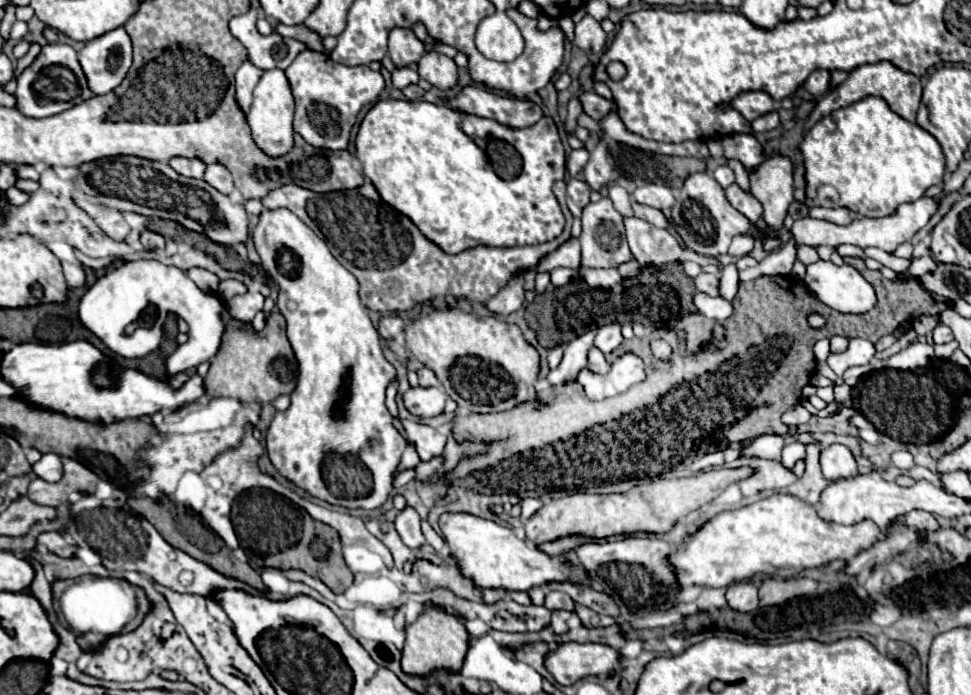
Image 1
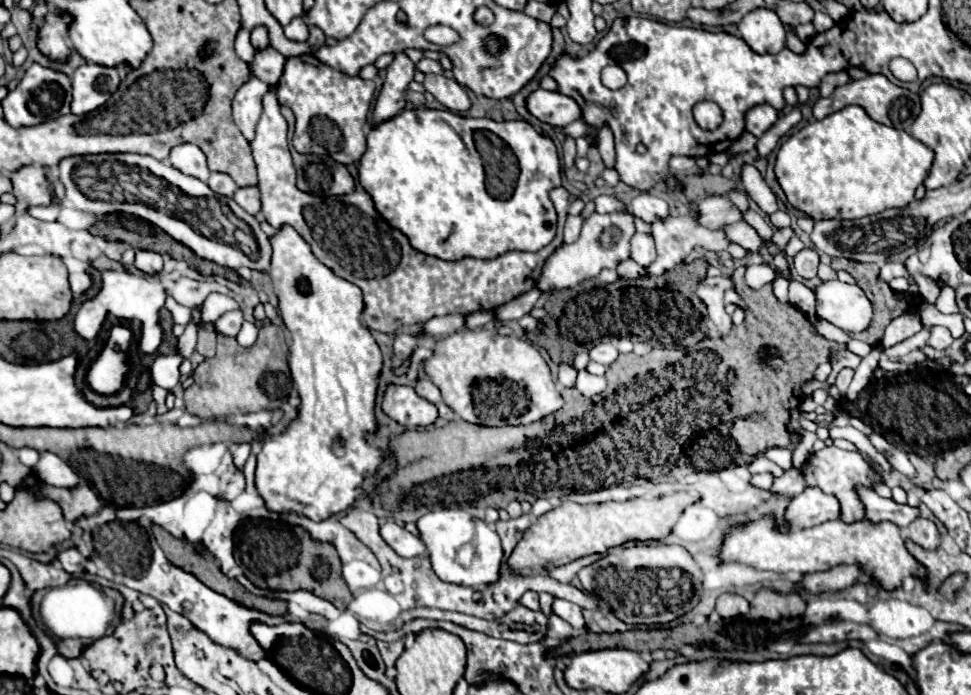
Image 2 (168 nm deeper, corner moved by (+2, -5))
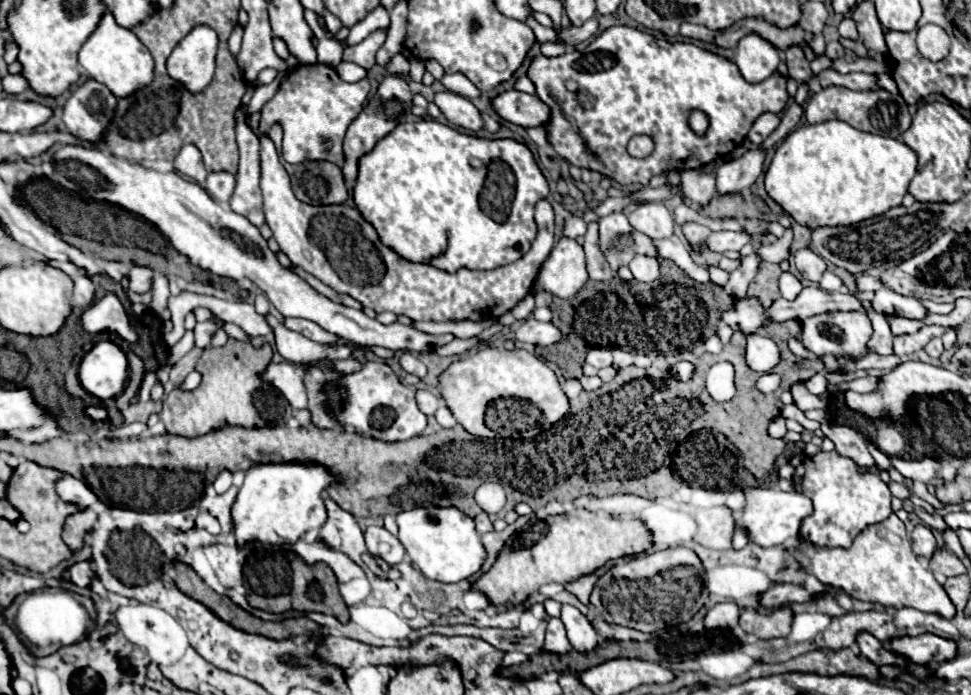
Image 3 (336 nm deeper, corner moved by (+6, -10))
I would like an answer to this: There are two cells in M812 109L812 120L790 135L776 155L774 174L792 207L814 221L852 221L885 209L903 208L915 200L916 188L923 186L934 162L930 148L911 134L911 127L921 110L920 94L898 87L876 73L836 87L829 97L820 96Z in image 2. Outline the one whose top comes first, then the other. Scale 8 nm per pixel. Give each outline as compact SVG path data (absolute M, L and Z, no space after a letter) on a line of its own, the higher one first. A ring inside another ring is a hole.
M876 73L868 75L864 79L853 80L844 86L836 87L829 97L820 96L815 104L811 106L811 110L814 109L814 116L811 117L815 120L824 119L824 117L840 111L840 109L844 109L848 105L862 107L865 114L874 121L911 134L914 120L920 114L921 96L913 91L894 85L884 75Z
M848 105L824 119L810 120L790 135L777 153L774 174L788 203L814 221L852 221L885 209L906 207L915 200L916 188L923 186L934 162L934 153L912 134L874 121L857 105Z

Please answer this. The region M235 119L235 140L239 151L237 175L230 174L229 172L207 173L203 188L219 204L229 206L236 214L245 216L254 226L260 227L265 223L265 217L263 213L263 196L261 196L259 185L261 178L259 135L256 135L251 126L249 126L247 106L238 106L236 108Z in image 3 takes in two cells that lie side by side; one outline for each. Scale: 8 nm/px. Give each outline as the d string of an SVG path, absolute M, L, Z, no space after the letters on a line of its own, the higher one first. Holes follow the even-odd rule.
M238 106L235 111L235 140L239 151L239 166L236 187L230 198L229 208L245 216L254 226L265 223L263 196L260 189L260 143L249 126L247 106Z
M229 172L207 173L207 178L203 185L203 188L208 192L211 198L225 206L229 205L235 187L235 175Z

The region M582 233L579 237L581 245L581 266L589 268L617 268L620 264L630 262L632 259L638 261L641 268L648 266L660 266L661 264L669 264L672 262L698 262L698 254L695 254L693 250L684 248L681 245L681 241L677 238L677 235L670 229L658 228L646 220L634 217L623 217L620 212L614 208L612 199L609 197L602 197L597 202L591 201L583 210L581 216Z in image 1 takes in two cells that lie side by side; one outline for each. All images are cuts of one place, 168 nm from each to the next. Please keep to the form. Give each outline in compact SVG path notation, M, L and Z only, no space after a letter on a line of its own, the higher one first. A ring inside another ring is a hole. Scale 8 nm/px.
M602 197L597 202L591 201L581 216L582 233L579 237L581 245L581 266L589 268L617 268L620 264L634 259L629 248L623 225L623 216L614 208L612 199Z
M634 215L623 217L623 225L632 255L642 269L672 262L698 262L698 254L684 248L670 229L658 228Z

